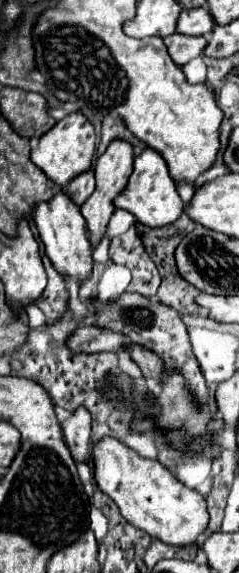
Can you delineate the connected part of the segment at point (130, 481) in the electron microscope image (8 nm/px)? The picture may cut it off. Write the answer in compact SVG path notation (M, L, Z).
M115 438L99 440L91 454L97 486L119 506L129 524L171 546L199 546L199 538L209 524L209 512L205 498L197 490L179 482L161 462L139 456Z

